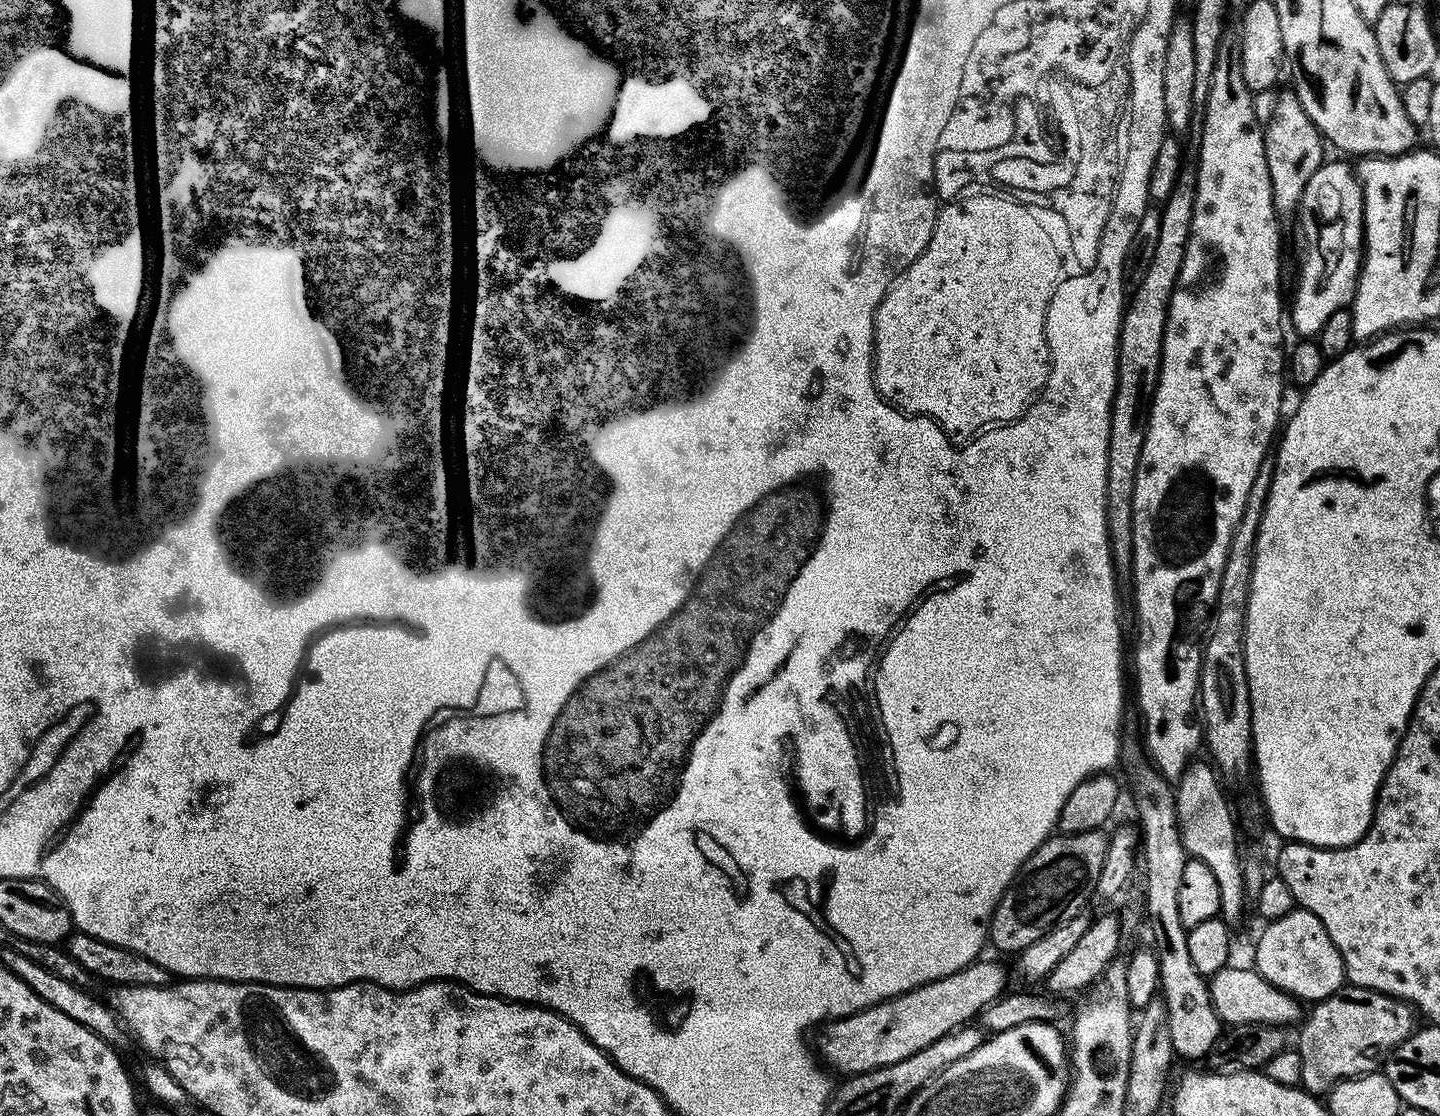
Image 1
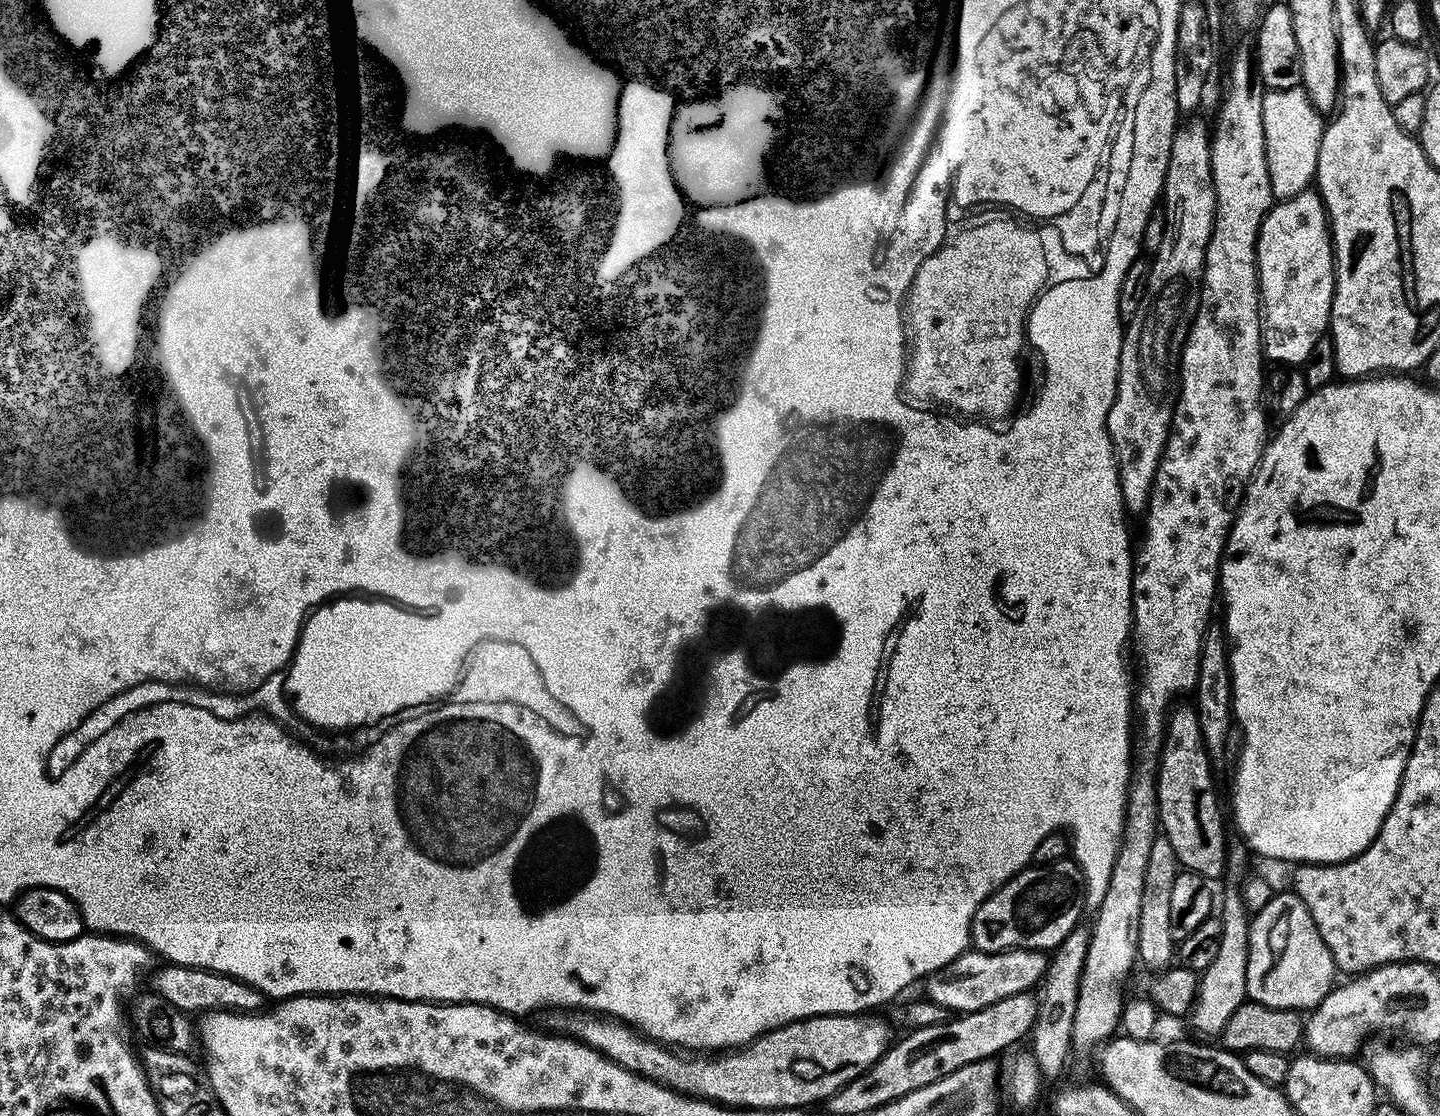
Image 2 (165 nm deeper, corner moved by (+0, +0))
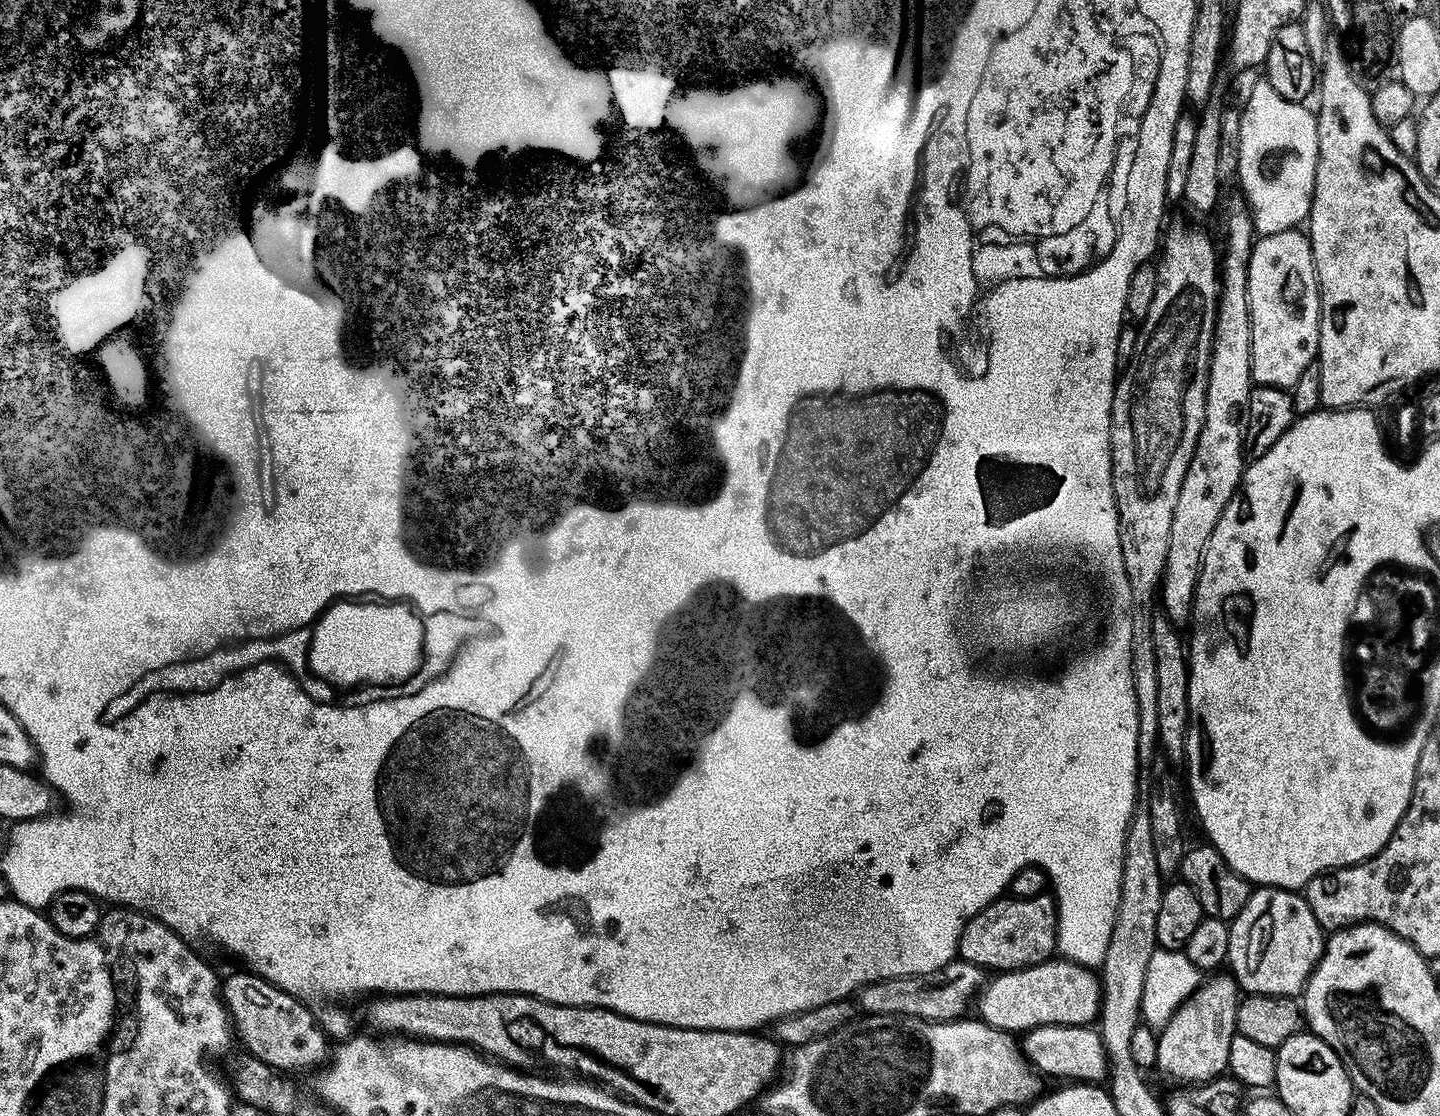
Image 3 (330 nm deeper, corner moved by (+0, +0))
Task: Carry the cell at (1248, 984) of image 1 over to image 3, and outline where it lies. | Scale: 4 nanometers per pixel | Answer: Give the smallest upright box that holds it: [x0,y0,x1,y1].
[974,958,1100,1034]

